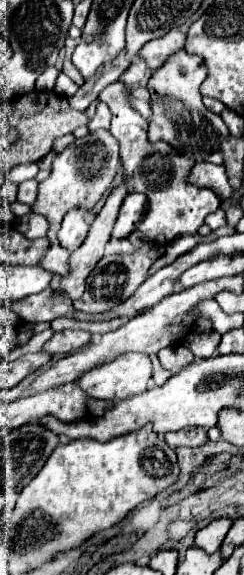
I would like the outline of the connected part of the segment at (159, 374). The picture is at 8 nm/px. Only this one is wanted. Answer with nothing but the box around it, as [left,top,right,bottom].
[150,355,172,385]

